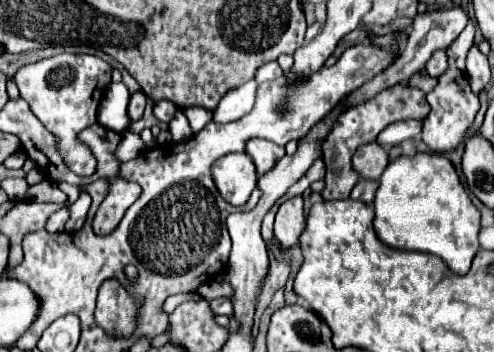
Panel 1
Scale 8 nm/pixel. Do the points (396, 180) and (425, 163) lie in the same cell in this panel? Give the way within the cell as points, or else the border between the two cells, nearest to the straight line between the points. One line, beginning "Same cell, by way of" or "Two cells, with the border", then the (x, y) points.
Same cell, by way of (412, 181)

